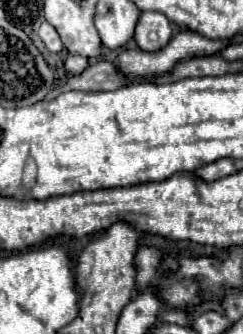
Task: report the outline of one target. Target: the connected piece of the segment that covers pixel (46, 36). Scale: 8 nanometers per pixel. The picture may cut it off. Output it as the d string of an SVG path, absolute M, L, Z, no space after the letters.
M45 21L45 23L41 25L41 29L39 29L39 37L43 39L45 47L47 47L51 53L59 53L59 51L63 49L63 43L61 43L61 39L59 39L59 33L57 33L55 27L49 25L47 21Z

